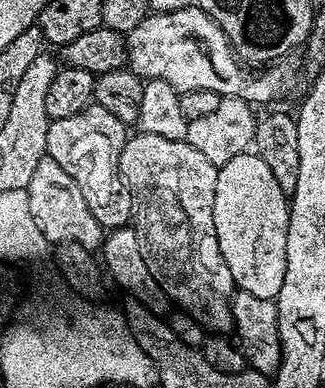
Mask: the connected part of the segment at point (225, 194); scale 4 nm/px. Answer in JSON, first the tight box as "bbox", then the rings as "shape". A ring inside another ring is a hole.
{"bbox":[212,153,289,300],"shape":[[[256,153],[237,155],[232,157],[232,161],[218,168],[212,217],[216,225],[216,237],[220,241],[220,253],[224,253],[224,261],[228,261],[228,269],[232,269],[237,290],[252,293],[252,297],[277,300],[280,285],[284,285],[289,216],[288,197],[276,183],[276,177],[272,177],[272,169],[268,169],[268,165],[259,155]]]}

